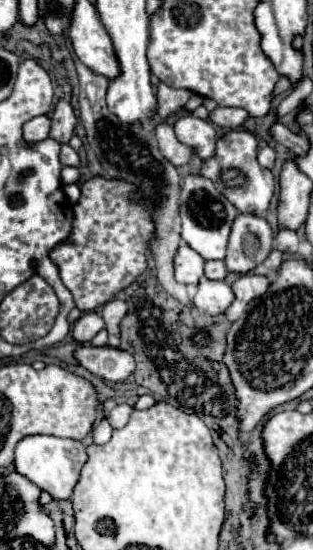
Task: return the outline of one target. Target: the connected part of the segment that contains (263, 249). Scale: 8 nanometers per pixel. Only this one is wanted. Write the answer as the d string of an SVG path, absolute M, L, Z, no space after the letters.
M239 214L231 228L225 266L229 272L247 274L255 270L271 252L273 234L263 216Z

